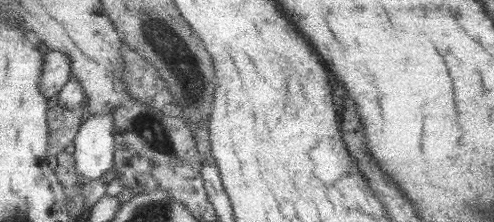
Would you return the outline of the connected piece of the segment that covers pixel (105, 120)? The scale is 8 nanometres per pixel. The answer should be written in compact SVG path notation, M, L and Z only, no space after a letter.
M111 115L89 116L75 137L76 169L90 182L103 179L114 167L114 124Z

